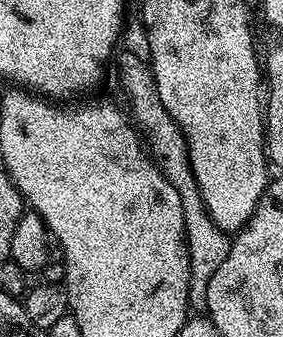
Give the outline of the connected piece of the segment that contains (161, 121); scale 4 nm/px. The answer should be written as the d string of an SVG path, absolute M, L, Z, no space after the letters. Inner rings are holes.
M121 48L116 51L117 74L121 77L121 86L129 97L128 109L131 111L132 121L135 123L147 153L153 163L160 168L163 176L171 180L171 188L179 192L179 200L183 200L183 218L185 220L185 247L189 250L189 308L194 315L201 316L207 311L207 284L211 284L211 276L223 260L227 260L227 252L231 241L230 235L213 223L207 208L201 199L201 189L193 175L189 163L189 149L185 143L183 132L179 124L163 108L157 98L157 85L153 68L149 62L139 60L135 52Z

